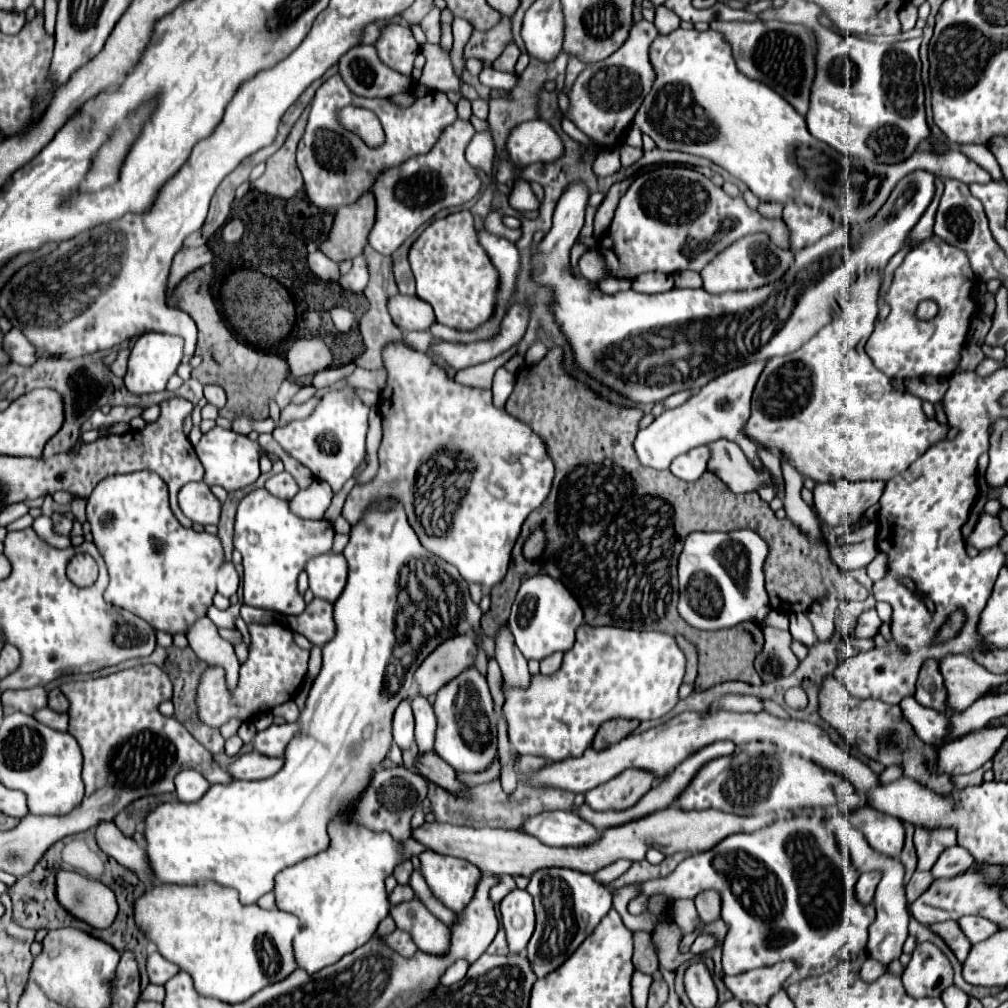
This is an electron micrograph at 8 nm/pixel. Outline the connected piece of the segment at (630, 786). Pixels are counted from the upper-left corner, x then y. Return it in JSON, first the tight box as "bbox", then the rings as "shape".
{"bbox":[585,769,655,811],"shape":[[[627,769],[611,781],[591,789],[585,795],[585,803],[593,811],[625,811],[653,787],[653,781],[655,777],[647,771]]]}

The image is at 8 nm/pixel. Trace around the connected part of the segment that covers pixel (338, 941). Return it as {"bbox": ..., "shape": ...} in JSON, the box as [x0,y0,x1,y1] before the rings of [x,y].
{"bbox":[275,825,425,973],"shape":[[[329,825],[331,845],[327,851],[317,853],[283,869],[275,877],[275,897],[281,911],[293,913],[301,919],[303,929],[311,933],[311,941],[295,945],[299,967],[307,973],[317,973],[327,965],[337,963],[343,955],[365,945],[381,919],[389,915],[389,901],[385,879],[393,873],[405,857],[419,855],[425,845],[411,839],[405,845],[395,843],[389,833],[375,833],[363,825]]]}

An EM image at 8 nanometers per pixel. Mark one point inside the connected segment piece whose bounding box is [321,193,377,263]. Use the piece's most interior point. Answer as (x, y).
(353, 223)

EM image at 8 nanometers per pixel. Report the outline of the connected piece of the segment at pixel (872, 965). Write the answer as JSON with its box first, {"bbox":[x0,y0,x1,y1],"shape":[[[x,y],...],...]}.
{"bbox":[859,959,885,983],"shape":[[[867,959],[867,961],[863,963],[859,975],[861,975],[861,979],[863,979],[865,983],[873,983],[873,981],[877,981],[883,973],[885,973],[885,967],[883,967],[881,963],[877,963],[875,959]]]}

